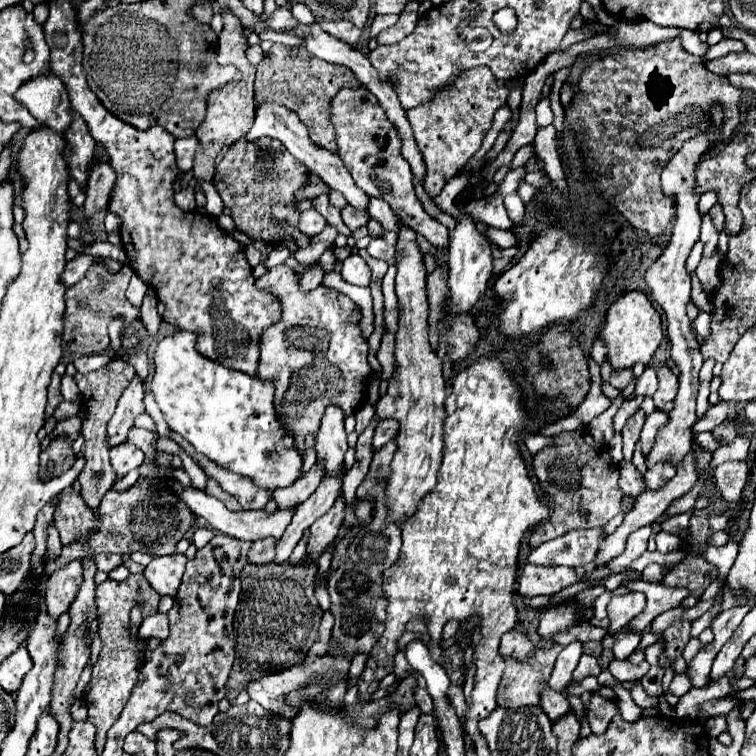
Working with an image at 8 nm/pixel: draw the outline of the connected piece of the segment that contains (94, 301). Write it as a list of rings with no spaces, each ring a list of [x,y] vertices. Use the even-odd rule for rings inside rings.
[[[93,265],[85,279],[67,289],[67,313],[65,313],[65,331],[63,331],[63,351],[80,355],[97,355],[109,345],[109,323],[122,317],[124,325],[135,327],[139,319],[139,309],[129,303],[125,289],[133,277],[133,271],[125,265],[119,273],[109,273],[101,265]]]

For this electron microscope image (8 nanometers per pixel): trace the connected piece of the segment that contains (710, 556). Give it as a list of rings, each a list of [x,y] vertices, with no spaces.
[[[727,541],[725,545],[721,547],[711,547],[707,553],[705,553],[705,559],[709,563],[713,563],[719,571],[719,581],[721,581],[721,589],[725,587],[725,579],[727,579],[727,571],[731,569],[731,563],[735,561],[735,555],[737,555],[737,543],[735,541]]]

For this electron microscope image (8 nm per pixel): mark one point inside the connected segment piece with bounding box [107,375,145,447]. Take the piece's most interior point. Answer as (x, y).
(130, 406)

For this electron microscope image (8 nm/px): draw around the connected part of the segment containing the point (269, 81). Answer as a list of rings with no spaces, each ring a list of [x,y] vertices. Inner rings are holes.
[[[273,45],[267,53],[267,59],[257,65],[257,79],[255,79],[255,103],[263,103],[265,99],[271,99],[283,107],[289,107],[299,115],[303,123],[307,123],[307,129],[311,133],[311,141],[315,145],[321,145],[329,151],[337,151],[335,143],[335,131],[329,121],[329,101],[337,95],[343,87],[359,87],[361,83],[347,71],[347,67],[339,67],[335,63],[327,63],[323,59],[315,59],[313,55],[307,55],[305,47],[287,47],[287,45]]]

